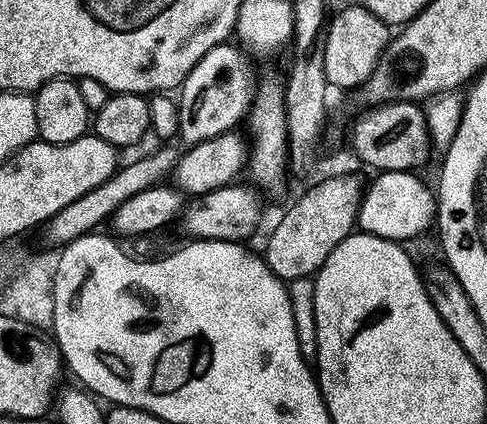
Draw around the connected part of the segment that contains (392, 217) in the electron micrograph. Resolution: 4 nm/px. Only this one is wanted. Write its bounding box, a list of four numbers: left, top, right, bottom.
[356,172,437,243]

